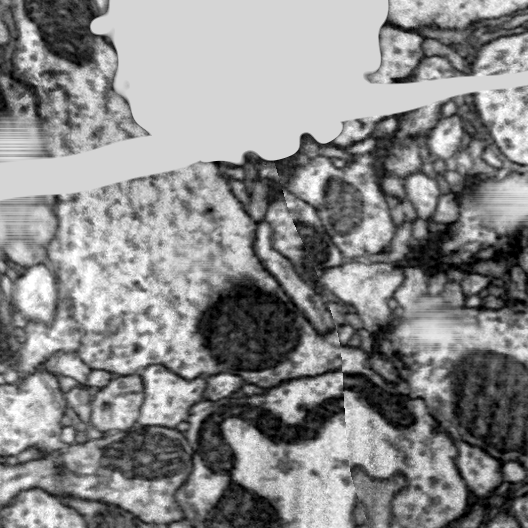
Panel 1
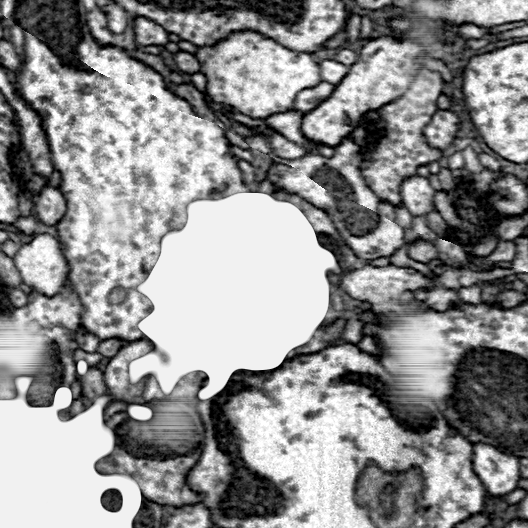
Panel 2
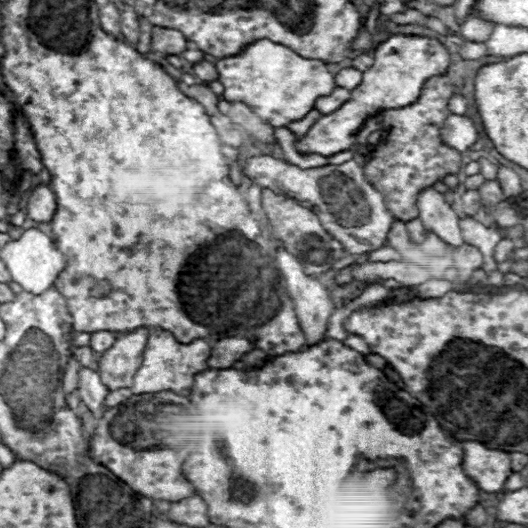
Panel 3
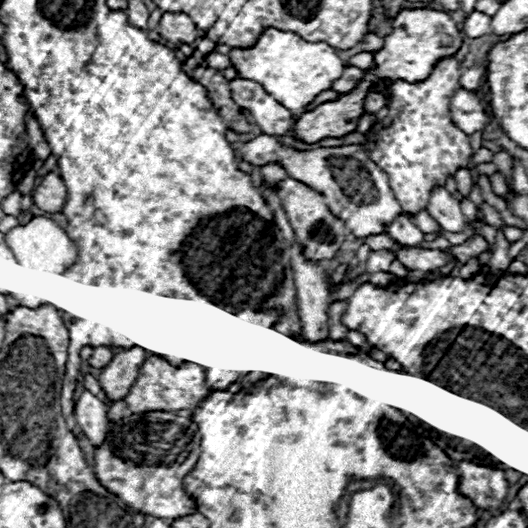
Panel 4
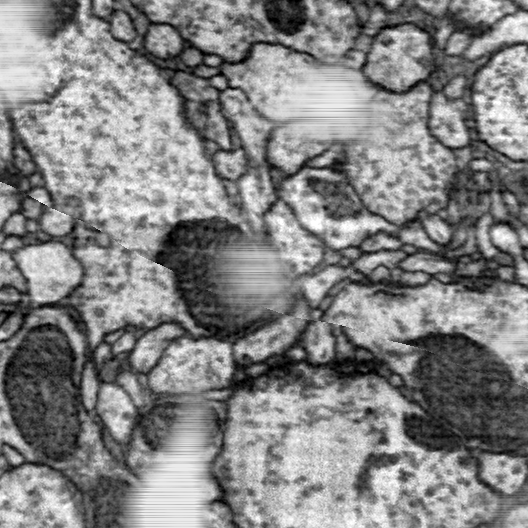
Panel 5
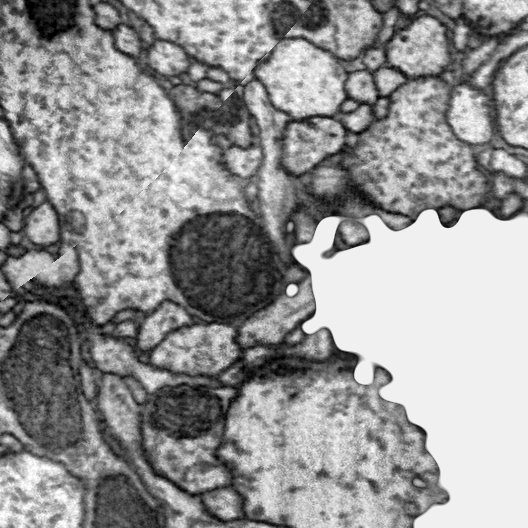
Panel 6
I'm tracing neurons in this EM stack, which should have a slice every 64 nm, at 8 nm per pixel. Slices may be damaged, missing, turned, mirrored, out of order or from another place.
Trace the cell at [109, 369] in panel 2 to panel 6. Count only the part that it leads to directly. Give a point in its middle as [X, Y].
[169, 317]

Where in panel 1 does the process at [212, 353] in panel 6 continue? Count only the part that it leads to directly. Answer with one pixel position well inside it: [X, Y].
[168, 398]

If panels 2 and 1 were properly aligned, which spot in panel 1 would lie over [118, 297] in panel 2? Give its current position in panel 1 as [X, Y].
[115, 332]

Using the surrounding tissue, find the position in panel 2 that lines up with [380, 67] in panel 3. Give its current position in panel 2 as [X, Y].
[368, 61]

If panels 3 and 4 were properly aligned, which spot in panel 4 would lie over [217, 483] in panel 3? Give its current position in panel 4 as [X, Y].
[210, 500]

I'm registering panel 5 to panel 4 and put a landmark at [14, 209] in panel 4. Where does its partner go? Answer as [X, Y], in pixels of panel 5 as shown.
[18, 229]

